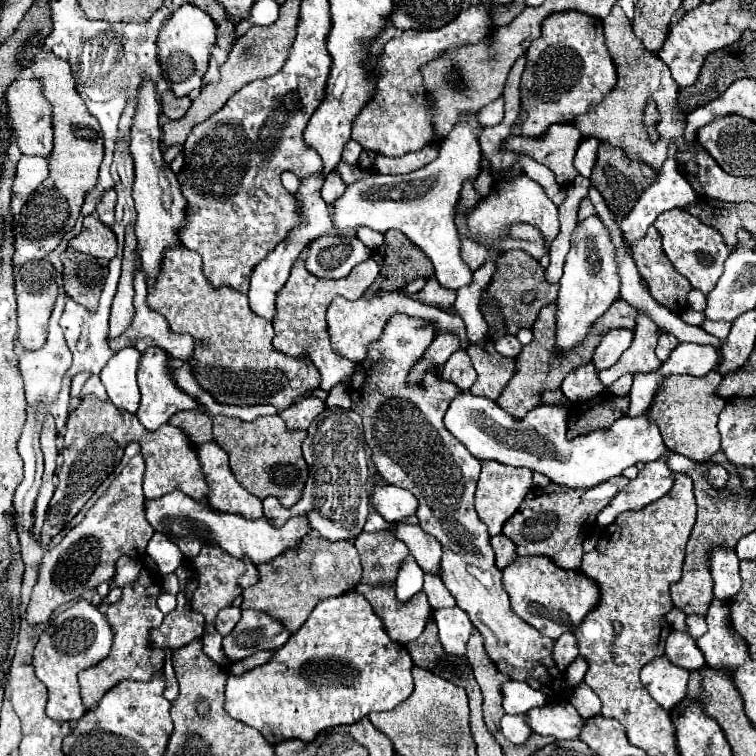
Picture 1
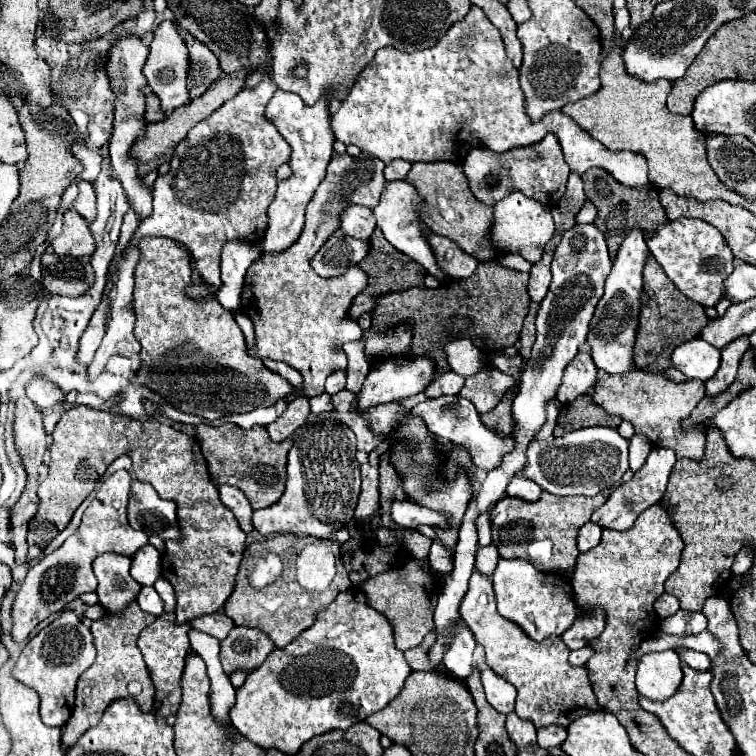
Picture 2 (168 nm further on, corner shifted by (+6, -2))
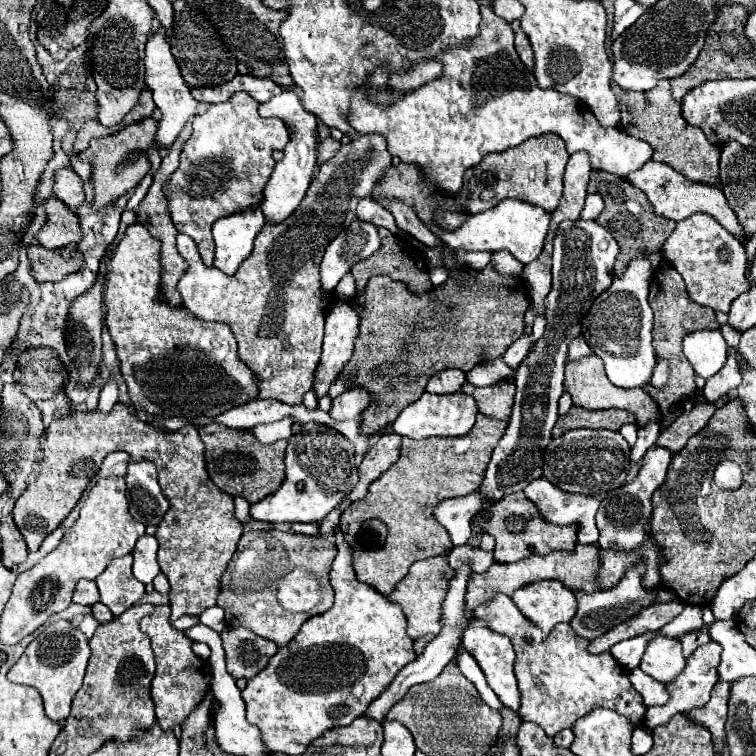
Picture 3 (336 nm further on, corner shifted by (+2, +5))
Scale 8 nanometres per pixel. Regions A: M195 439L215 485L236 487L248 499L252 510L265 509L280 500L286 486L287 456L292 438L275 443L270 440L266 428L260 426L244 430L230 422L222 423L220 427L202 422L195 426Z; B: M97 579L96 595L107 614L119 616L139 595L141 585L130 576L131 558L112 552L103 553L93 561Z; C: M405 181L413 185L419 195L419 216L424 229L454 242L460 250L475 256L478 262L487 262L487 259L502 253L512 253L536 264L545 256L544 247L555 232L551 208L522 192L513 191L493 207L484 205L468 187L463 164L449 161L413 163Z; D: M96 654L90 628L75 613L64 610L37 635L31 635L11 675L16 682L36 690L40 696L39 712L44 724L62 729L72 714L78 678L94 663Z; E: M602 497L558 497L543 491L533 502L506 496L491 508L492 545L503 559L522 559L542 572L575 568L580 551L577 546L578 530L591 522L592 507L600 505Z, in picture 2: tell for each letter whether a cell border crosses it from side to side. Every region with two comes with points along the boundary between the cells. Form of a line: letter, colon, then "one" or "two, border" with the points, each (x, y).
A: one
B: one
C: two, border (493, 207), (488, 232), (488, 243), (495, 250), (502, 252)
D: one
E: one

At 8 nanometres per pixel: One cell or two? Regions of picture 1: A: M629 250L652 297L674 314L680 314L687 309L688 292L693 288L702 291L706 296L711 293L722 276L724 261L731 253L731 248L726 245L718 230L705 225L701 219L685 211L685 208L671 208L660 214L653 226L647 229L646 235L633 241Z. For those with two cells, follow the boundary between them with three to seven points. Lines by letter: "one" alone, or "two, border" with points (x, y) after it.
A: two, border (653, 226), (659, 233), (661, 247), (665, 256), (693, 287)

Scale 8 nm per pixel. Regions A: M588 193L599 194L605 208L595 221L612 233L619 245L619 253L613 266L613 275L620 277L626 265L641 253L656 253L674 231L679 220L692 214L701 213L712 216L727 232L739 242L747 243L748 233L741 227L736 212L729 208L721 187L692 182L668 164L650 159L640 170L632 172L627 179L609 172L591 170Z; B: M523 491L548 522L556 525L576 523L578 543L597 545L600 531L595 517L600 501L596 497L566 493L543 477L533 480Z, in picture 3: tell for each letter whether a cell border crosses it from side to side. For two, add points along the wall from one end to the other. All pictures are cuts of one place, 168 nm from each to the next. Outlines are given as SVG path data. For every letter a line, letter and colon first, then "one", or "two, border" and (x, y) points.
A: two, border (627, 179), (644, 192), (652, 209), (658, 215), (677, 222)
B: one

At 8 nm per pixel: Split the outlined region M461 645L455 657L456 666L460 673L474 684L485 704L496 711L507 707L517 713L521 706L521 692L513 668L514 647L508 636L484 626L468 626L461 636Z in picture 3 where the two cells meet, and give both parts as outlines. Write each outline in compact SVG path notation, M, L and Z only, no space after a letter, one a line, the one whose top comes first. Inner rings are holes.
M468 626L468 629L461 636L461 645L472 654L473 659L480 665L488 686L494 691L503 707L510 708L517 713L521 706L521 692L518 689L513 668L515 661L514 647L508 636L493 632L490 628L484 626Z
M460 647L455 657L456 666L458 666L460 673L470 680L476 691L480 694L481 699L484 700L485 704L488 704L493 710L499 711L503 707L503 704L494 694L494 691L490 689L485 680L484 673L481 672L480 665L473 659L472 654L464 647Z

